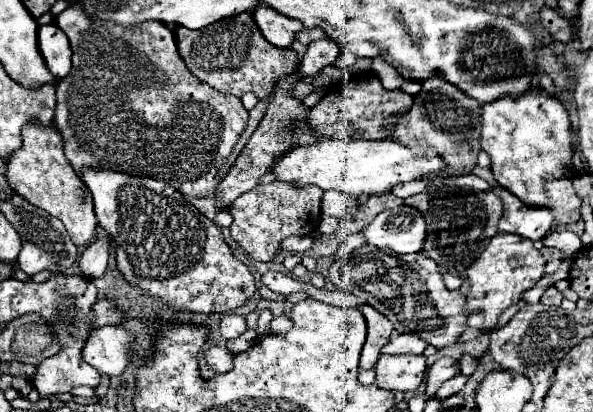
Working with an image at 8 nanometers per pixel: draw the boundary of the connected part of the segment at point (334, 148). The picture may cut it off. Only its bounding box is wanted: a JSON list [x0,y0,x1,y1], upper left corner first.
[270,139,444,195]

